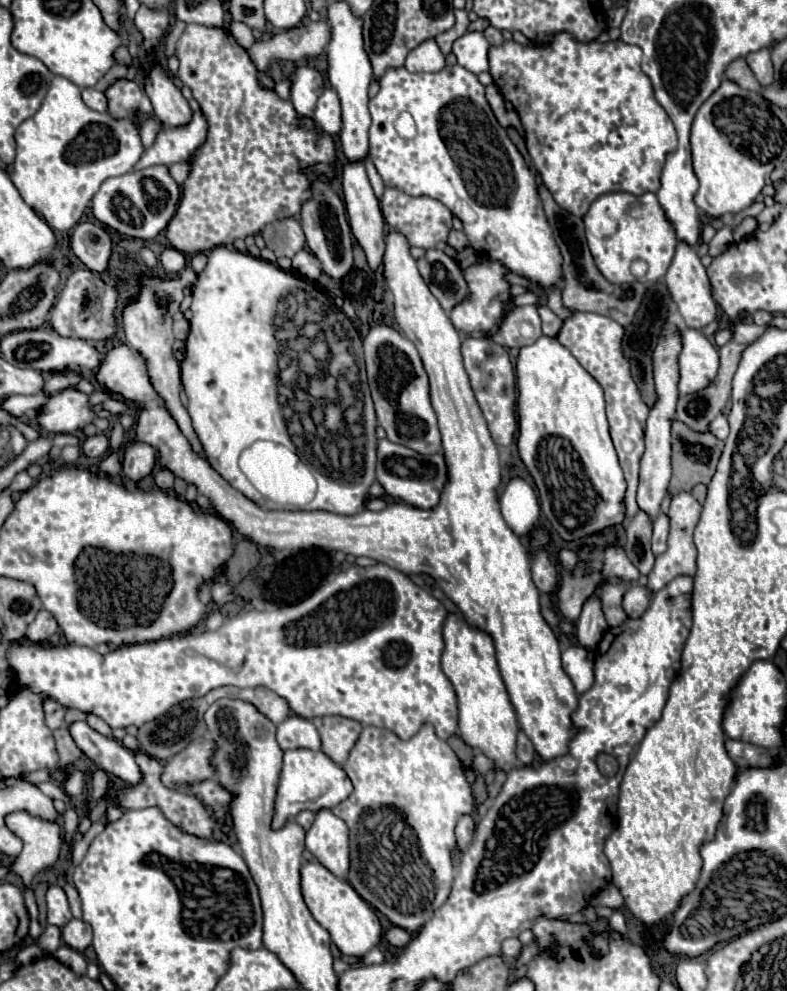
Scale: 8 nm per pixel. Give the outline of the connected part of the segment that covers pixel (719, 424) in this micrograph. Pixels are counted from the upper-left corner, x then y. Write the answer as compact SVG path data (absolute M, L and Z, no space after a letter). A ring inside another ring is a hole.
M717 415L713 421L711 421L711 427L709 427L709 431L717 437L717 439L727 439L727 435L729 435L729 425L727 425L727 417L725 415Z

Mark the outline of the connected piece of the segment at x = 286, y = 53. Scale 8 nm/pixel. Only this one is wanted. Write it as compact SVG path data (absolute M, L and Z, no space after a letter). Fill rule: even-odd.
M325 21L309 23L307 27L293 27L289 31L281 31L267 41L257 41L249 49L251 61L259 71L269 67L269 57L299 61L307 57L317 57L325 51L331 41L331 27Z

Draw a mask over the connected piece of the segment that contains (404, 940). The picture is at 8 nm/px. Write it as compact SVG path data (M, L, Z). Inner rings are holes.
M391 927L391 929L385 933L385 937L387 937L387 941L389 941L393 947L399 947L399 949L405 949L407 943L413 939L413 935L407 933L407 931L401 929L401 927Z

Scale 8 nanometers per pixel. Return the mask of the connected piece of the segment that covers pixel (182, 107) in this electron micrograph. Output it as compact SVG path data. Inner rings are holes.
M151 63L145 71L145 93L151 99L153 113L163 127L177 127L191 121L189 103L159 63Z

